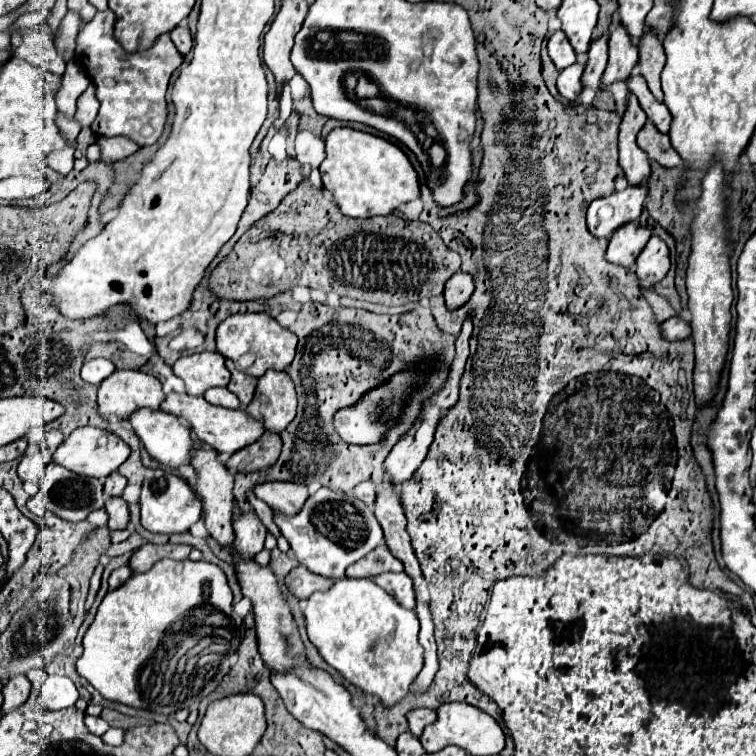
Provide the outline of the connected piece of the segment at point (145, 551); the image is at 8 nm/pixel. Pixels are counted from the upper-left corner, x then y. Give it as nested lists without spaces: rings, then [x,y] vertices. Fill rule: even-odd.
[[[146,544],[140,550],[136,550],[130,558],[130,568],[132,572],[146,572],[152,568],[154,562],[162,558],[172,558],[172,560],[184,560],[190,554],[190,546],[184,544]]]

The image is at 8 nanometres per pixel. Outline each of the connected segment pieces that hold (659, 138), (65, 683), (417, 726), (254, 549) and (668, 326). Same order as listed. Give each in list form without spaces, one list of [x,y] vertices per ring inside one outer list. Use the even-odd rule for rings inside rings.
[[[646,122],[644,128],[638,132],[638,146],[648,154],[650,160],[656,160],[664,168],[672,166],[682,166],[682,158],[678,152],[672,148],[668,134],[656,132],[652,122]]]
[[[48,676],[42,686],[42,698],[46,702],[46,708],[62,710],[74,706],[74,702],[78,700],[78,690],[74,682],[66,676]]]
[[[416,708],[416,710],[410,710],[406,714],[406,720],[408,720],[410,732],[414,736],[420,736],[422,730],[436,720],[436,712],[434,710],[428,710],[428,708]]]
[[[254,510],[242,512],[234,520],[234,532],[236,532],[236,548],[244,558],[254,558],[264,548],[264,538],[268,530],[260,522]]]
[[[674,316],[666,322],[662,322],[662,326],[664,326],[662,328],[664,338],[668,338],[668,340],[686,340],[686,338],[690,338],[690,332],[692,332],[690,324],[680,316]]]

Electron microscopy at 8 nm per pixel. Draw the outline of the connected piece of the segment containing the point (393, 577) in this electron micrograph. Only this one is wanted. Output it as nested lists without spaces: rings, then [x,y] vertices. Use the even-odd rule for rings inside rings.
[[[406,572],[400,574],[380,574],[372,578],[380,588],[384,588],[388,594],[392,594],[404,608],[414,608],[414,586]]]

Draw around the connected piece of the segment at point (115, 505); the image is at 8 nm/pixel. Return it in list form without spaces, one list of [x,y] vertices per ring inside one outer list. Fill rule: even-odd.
[[[108,498],[106,500],[106,510],[108,510],[108,528],[114,530],[124,530],[130,522],[130,512],[128,512],[128,504],[122,498]]]

